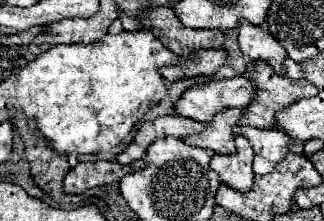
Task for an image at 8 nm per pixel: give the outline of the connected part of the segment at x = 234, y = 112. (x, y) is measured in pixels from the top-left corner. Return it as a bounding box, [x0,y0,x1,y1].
[185,109,243,155]

